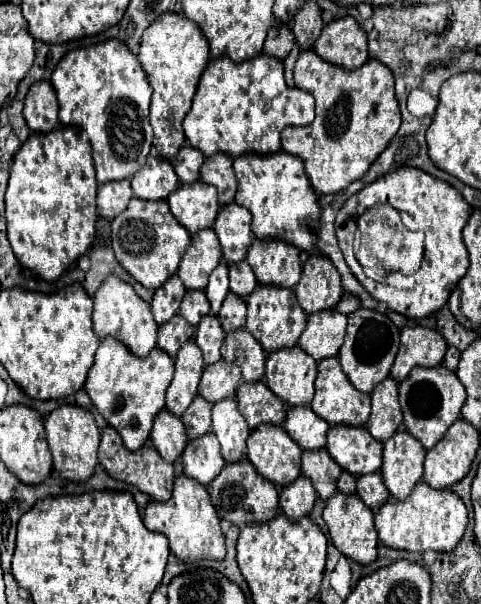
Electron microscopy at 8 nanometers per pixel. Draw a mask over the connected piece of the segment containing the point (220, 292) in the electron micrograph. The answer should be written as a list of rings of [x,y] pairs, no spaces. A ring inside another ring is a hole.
[[[221,262],[221,264],[215,268],[215,272],[211,272],[209,284],[207,284],[207,288],[205,288],[205,294],[207,294],[209,302],[211,302],[211,314],[213,314],[213,316],[219,312],[219,308],[221,308],[225,296],[229,294],[227,270],[229,270],[227,264]]]

